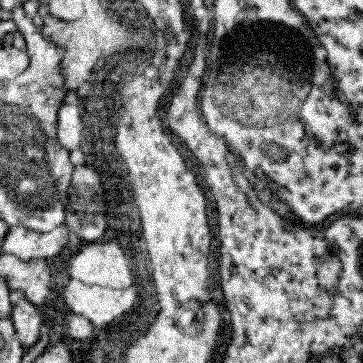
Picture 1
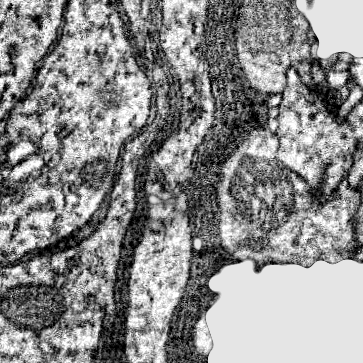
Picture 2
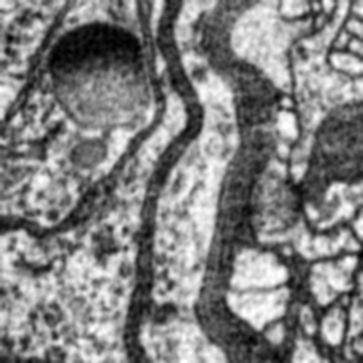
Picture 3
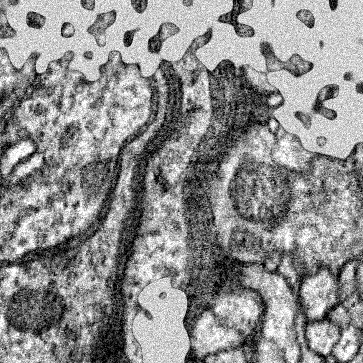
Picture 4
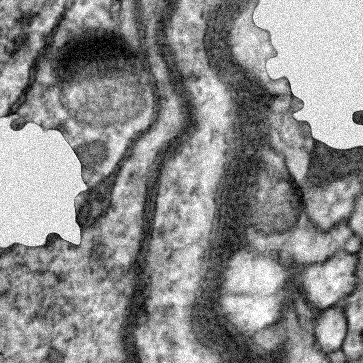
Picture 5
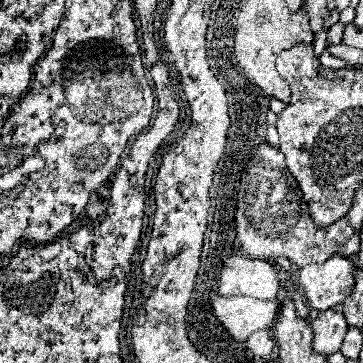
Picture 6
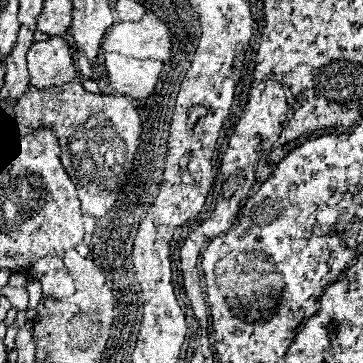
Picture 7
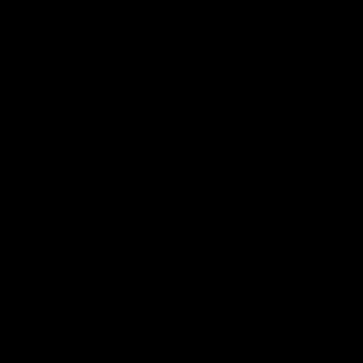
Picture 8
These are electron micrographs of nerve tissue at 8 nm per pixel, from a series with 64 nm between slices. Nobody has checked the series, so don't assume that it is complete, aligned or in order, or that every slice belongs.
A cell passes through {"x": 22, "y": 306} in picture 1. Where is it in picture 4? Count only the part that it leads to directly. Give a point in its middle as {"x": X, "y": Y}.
{"x": 323, "y": 335}

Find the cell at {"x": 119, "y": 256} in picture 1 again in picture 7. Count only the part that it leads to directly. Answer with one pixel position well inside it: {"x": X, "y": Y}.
{"x": 135, "y": 78}

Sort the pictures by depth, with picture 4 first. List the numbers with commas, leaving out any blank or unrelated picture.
4, 2, 7, 6, 5, 3, 1

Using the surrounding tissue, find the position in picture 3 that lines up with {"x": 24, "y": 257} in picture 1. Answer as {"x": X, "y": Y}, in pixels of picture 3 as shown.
{"x": 338, "y": 257}

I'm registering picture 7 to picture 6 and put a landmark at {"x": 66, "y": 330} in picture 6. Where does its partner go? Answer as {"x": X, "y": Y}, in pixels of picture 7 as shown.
{"x": 312, "y": 46}

